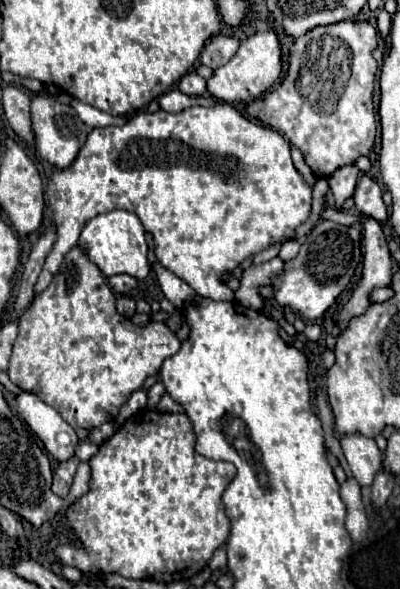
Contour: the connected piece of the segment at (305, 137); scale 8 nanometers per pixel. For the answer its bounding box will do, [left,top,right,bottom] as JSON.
[247,21,377,177]

